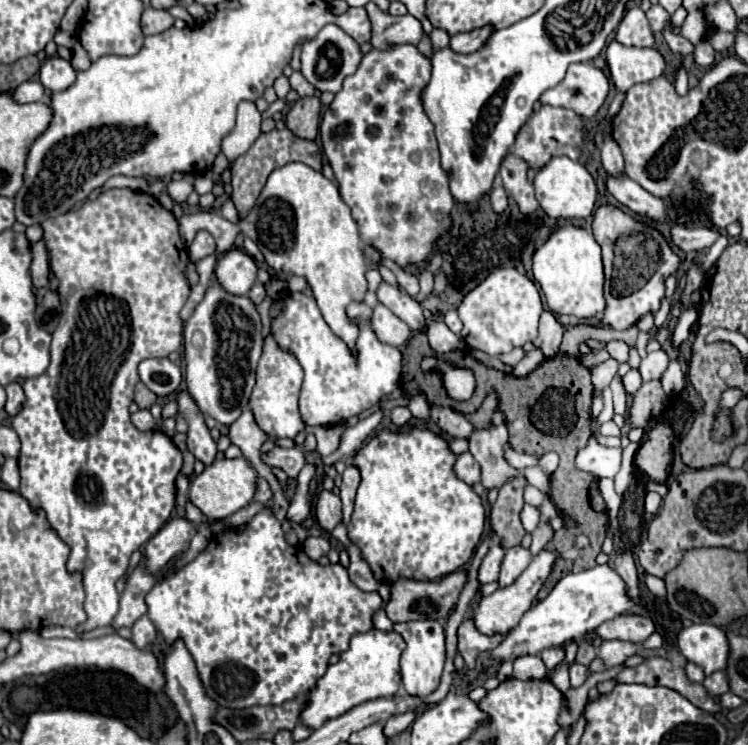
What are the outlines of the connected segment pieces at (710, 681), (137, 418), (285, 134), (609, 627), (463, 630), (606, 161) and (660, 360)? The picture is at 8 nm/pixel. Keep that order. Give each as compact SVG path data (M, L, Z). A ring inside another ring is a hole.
M716 671L716 673L712 673L712 675L706 677L704 687L708 689L708 693L710 693L712 697L720 697L720 695L724 695L724 693L730 691L728 675L726 675L724 671Z
M138 411L138 413L134 413L130 419L132 419L134 427L140 429L140 431L150 431L150 429L156 427L156 421L154 421L154 417L150 415L150 411Z
M274 129L274 131L268 131L268 133L262 133L256 143L248 149L248 153L240 155L234 165L232 165L232 201L238 209L238 215L240 219L244 219L250 209L254 207L268 175L286 165L286 163L292 163L292 161L300 161L300 163L306 163L308 167L320 171L322 169L322 157L320 157L320 149L314 141L306 141L306 139L300 139L296 137L290 129Z
M618 615L612 621L606 621L594 629L594 635L610 641L610 639L620 639L620 641L634 641L642 643L654 633L654 623L652 619L644 615Z
M472 617L464 619L458 627L458 655L462 655L466 669L474 669L478 657L498 647L504 641L504 637L506 637L504 633L484 635L476 629Z
M608 135L602 143L602 165L608 173L624 173L624 159L618 143Z
M660 349L660 351L654 351L654 353L648 353L648 357L642 359L642 363L640 363L642 379L644 379L644 381L662 379L668 363L670 363L670 359L668 359L668 355L666 355L662 349Z

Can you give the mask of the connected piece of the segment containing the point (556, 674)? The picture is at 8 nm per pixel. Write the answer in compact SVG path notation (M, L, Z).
M568 663L568 665L560 665L560 667L556 667L556 669L550 671L550 675L548 675L548 679L550 679L562 693L566 693L566 691L570 689L568 669L570 669L570 663Z

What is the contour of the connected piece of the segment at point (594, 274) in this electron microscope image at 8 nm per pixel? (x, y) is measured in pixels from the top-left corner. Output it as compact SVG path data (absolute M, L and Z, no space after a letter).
M558 227L548 237L548 241L534 251L532 275L540 283L540 289L546 297L550 311L556 315L574 315L578 319L588 319L596 313L602 313L602 309L606 307L602 293L604 273L600 249L592 233L588 233L584 227Z

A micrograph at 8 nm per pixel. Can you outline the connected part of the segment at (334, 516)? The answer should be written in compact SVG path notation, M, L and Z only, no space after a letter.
M318 489L316 493L316 505L314 505L314 517L316 523L324 531L332 531L342 521L342 501L338 495L326 489Z

